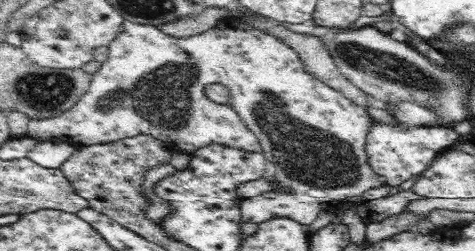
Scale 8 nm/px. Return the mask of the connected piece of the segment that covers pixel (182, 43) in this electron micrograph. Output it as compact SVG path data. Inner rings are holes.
M230 16L193 37L173 37L161 33L155 25L124 20L108 51L107 60L91 75L88 90L77 103L57 117L30 119L28 137L80 146L151 135L179 153L193 153L215 143L263 153L270 161L267 178L275 178L285 192L293 193L267 193L260 199L243 199L240 206L243 222L259 225L276 218L311 224L323 213L325 205L362 197L367 191L385 186L383 178L366 163L366 134L373 118L363 106L305 70L296 50L273 34L249 28L241 19ZM208 84L223 84L229 90L231 104L211 101L205 94Z

